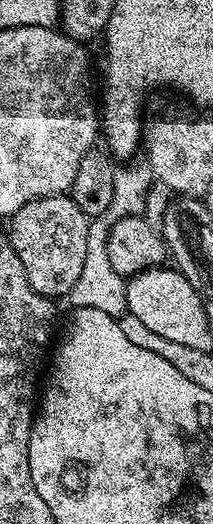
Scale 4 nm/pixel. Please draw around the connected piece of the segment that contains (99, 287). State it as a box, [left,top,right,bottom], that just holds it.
[67,160,155,319]

